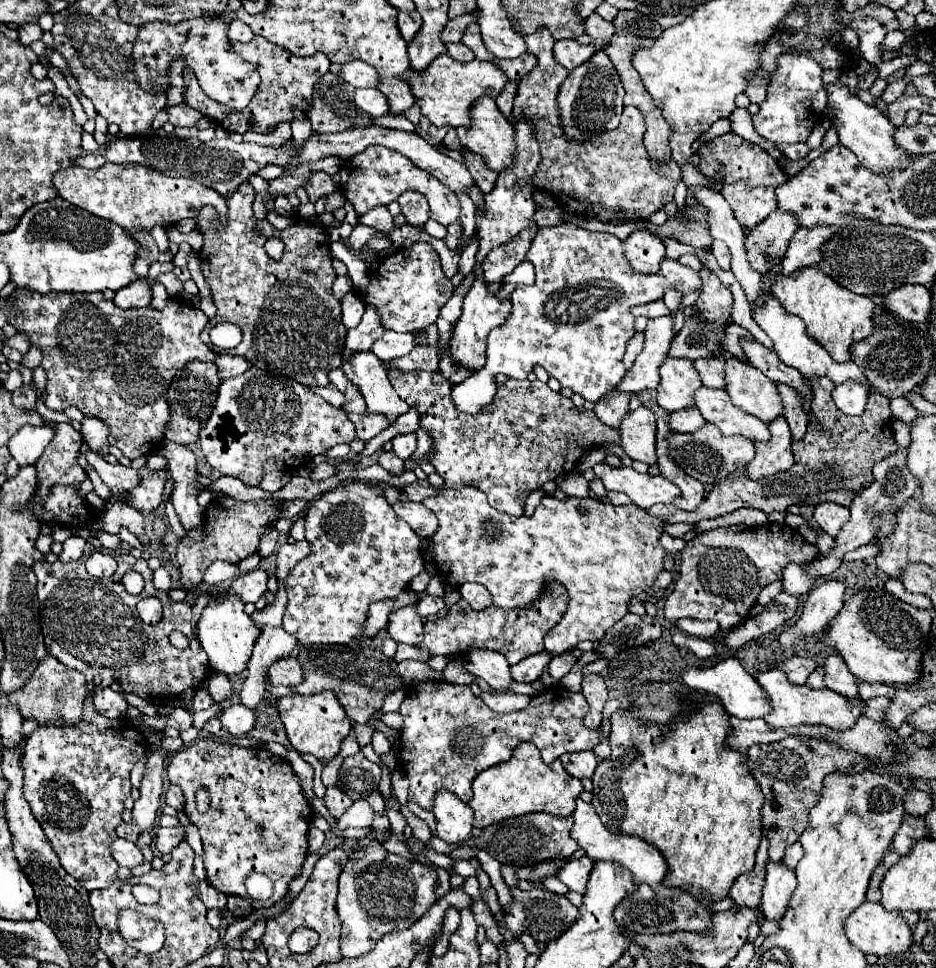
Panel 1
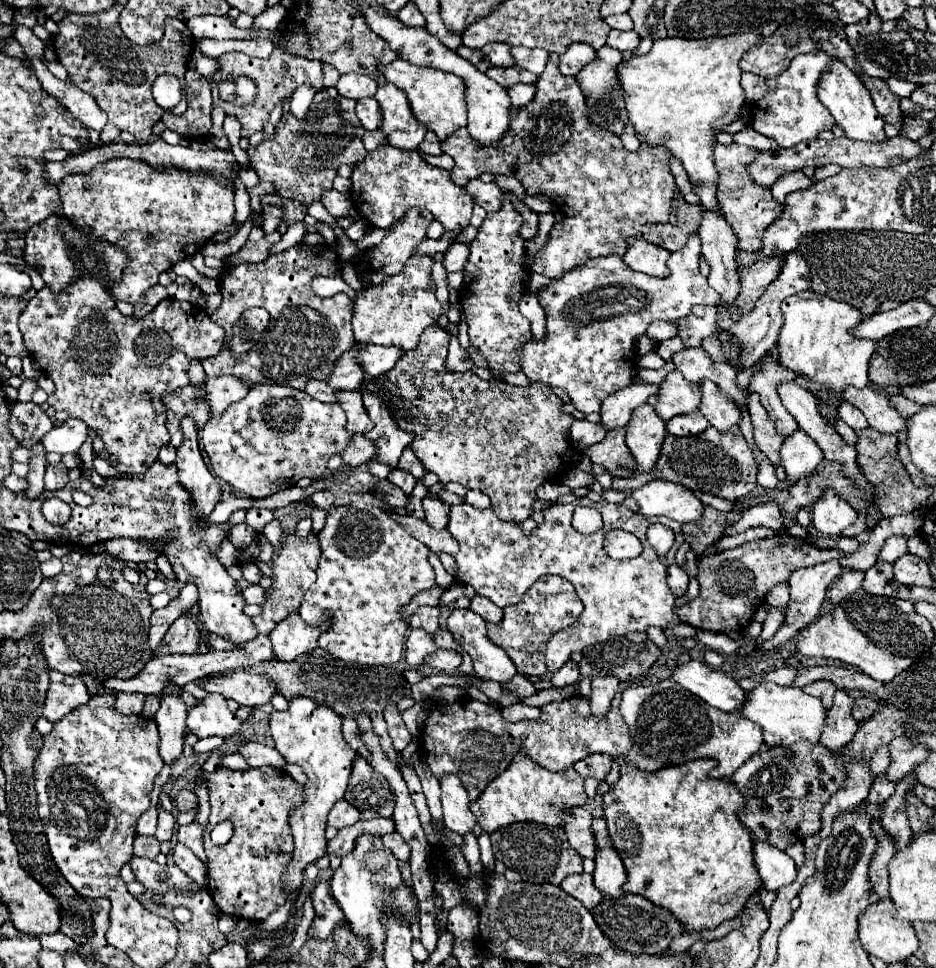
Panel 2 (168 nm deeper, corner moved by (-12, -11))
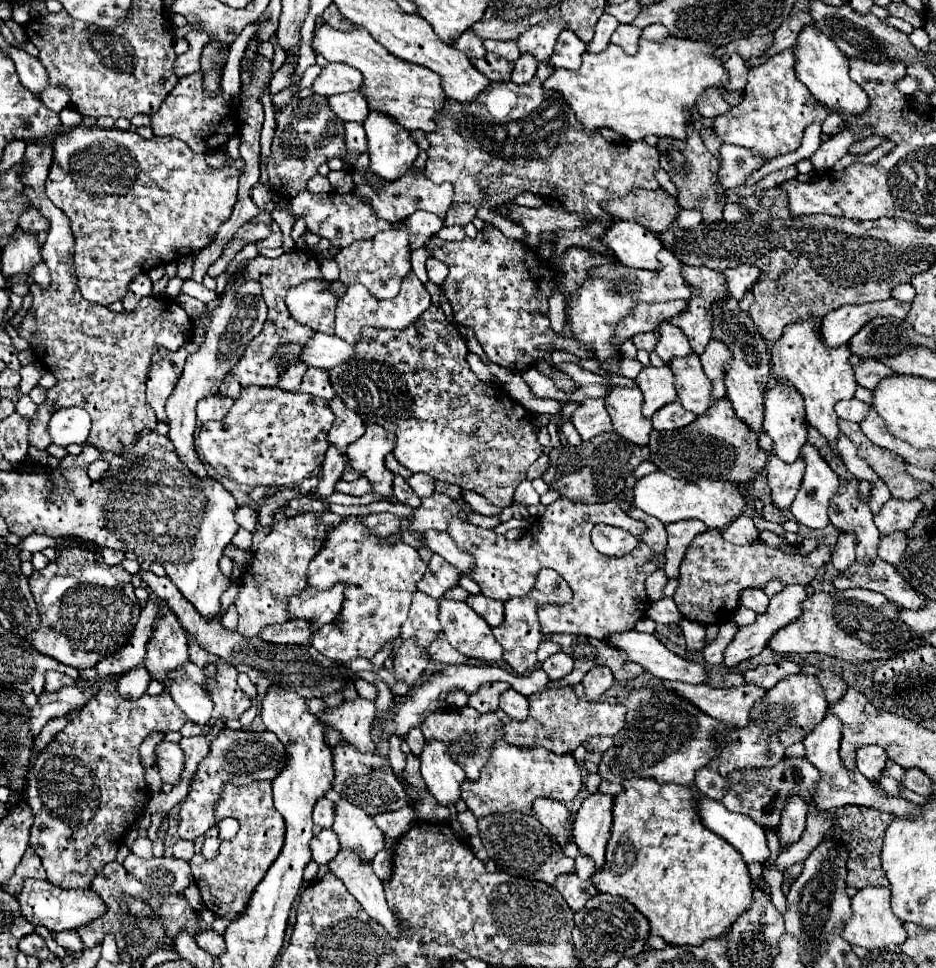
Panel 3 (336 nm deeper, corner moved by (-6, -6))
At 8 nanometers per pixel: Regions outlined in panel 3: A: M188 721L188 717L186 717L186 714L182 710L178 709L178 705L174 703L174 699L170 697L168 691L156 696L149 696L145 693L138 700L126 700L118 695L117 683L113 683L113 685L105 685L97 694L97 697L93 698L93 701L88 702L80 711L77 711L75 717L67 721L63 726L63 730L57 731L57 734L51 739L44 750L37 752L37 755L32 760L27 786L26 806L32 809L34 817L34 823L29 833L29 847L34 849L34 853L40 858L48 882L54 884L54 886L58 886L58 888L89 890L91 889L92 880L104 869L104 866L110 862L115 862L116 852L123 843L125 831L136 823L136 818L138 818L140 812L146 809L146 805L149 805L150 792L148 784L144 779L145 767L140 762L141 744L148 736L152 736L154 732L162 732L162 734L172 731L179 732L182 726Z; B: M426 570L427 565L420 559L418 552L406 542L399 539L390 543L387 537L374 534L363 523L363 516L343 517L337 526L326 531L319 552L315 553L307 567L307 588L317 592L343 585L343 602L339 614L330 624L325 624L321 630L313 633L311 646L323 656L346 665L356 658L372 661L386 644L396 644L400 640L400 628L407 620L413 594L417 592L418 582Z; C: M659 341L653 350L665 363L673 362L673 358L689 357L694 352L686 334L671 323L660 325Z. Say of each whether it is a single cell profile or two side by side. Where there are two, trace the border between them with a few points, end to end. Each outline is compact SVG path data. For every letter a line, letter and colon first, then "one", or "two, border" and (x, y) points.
A: one
B: one
C: one

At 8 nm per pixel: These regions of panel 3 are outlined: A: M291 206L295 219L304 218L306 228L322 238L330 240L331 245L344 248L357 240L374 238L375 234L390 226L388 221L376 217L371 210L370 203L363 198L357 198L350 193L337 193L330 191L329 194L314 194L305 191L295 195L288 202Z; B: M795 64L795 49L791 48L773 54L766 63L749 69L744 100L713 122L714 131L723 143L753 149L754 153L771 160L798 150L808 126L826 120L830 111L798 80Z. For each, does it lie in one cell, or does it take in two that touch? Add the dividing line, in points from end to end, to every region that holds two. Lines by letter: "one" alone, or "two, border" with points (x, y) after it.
A: one
B: one

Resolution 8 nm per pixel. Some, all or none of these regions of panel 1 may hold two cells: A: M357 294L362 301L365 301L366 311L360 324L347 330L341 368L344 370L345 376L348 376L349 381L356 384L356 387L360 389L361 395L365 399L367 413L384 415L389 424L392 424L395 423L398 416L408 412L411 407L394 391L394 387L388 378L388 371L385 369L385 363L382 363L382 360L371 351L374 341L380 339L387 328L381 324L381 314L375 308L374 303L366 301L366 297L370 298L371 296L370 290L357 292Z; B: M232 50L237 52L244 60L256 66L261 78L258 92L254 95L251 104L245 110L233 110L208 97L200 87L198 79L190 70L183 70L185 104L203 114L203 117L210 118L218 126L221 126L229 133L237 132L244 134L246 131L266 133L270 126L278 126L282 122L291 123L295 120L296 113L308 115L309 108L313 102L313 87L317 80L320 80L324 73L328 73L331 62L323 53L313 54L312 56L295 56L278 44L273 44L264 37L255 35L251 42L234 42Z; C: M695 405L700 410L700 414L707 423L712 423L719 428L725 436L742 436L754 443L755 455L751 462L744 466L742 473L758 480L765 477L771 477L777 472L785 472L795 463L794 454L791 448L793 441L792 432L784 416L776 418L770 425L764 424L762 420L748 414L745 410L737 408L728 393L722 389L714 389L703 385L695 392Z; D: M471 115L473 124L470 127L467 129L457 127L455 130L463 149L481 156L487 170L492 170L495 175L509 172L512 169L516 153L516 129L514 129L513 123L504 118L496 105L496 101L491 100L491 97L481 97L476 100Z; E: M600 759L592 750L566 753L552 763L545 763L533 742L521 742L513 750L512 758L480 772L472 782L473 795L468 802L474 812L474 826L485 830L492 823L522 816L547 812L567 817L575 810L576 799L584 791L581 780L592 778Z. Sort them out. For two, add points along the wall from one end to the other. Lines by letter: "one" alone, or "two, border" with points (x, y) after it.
A: two, border (370, 351), (356, 350), (343, 359)
B: one
C: two, border (768, 425), (769, 439), (765, 442), (757, 441), (754, 443)
D: one
E: two, border (559, 758), (563, 769), (580, 780)

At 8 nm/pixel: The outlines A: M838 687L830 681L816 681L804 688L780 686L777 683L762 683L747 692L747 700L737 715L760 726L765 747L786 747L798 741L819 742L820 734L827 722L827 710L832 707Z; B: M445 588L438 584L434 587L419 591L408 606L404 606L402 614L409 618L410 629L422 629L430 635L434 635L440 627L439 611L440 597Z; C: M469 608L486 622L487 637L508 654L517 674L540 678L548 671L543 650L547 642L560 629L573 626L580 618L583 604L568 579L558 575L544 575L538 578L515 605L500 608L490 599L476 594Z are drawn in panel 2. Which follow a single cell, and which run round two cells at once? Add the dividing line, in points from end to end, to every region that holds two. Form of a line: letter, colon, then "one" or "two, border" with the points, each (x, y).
A: two, border (803, 688), (802, 690), (805, 693), (815, 696), (826, 710)
B: two, border (437, 606), (420, 606), (410, 618)
C: two, border (503, 608), (503, 616), (499, 622), (486, 624)

